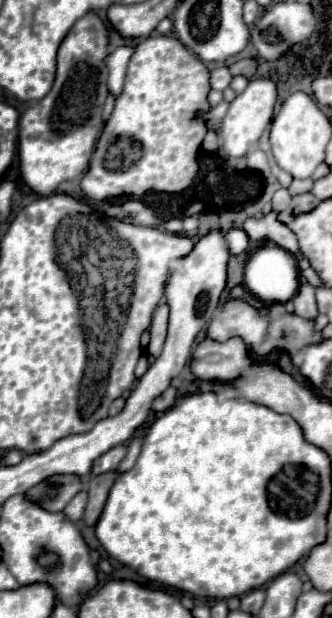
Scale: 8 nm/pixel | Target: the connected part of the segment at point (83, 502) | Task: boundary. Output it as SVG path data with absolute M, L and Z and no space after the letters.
M87 490L79 492L79 496L75 496L67 508L65 508L65 516L71 520L71 522L77 522L83 518L83 512L85 512L85 506L87 506Z

